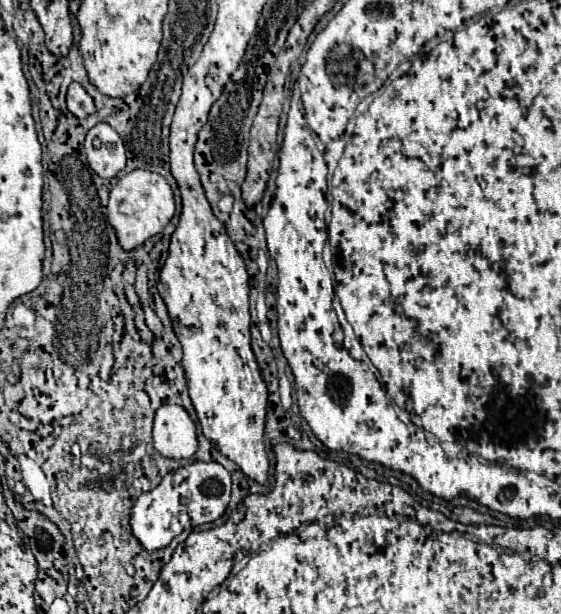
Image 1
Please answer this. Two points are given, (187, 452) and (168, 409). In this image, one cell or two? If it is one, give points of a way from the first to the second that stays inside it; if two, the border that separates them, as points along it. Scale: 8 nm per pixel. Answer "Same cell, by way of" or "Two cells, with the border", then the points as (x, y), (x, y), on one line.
Same cell, by way of (179, 430)

